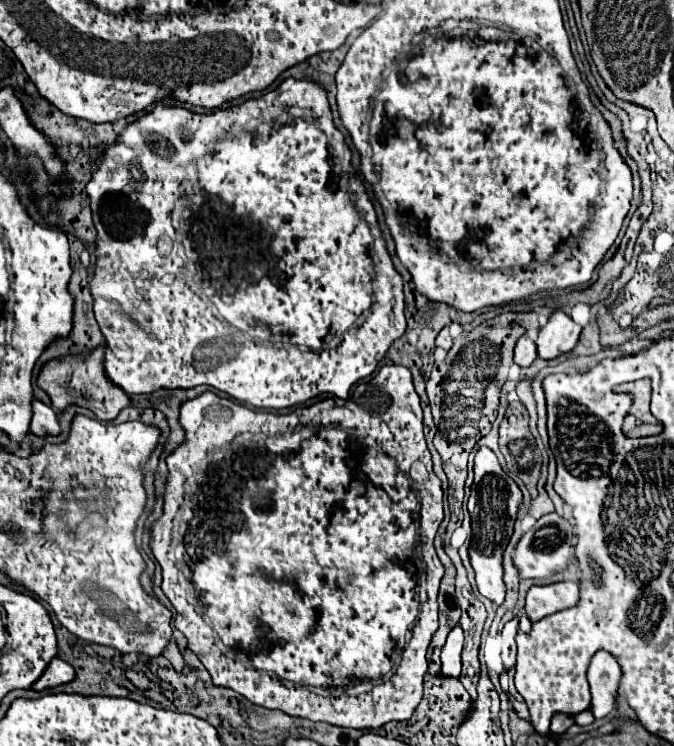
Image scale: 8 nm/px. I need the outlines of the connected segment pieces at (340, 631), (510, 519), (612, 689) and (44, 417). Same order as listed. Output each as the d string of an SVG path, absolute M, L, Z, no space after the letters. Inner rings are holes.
M384 364L384 366L376 372L376 376L374 376L372 380L366 382L366 396L364 396L364 398L360 398L360 400L358 400L358 398L356 398L356 400L354 400L354 398L348 398L348 402L338 402L338 400L332 400L332 402L334 402L334 404L322 404L322 408L314 408L314 404L312 404L312 406L296 408L296 410L292 410L292 412L288 412L288 414L272 414L271 411L258 411L249 405L234 402L234 400L228 400L228 398L220 398L220 396L216 396L216 394L212 394L212 392L202 392L200 396L196 396L196 398L192 398L192 400L186 400L186 402L180 406L180 416L178 416L178 422L180 422L182 430L186 432L186 436L184 436L184 442L182 442L182 444L180 444L180 446L170 454L170 456L166 456L168 476L166 476L166 490L164 490L164 514L162 514L162 516L160 516L160 518L150 526L150 550L152 550L152 556L158 560L158 564L162 566L162 578L164 578L164 580L162 580L162 590L164 590L166 598L172 602L172 606L174 606L174 610L176 610L176 620L174 620L174 624L176 624L176 628L186 636L186 640L188 640L188 648L190 648L190 650L200 658L200 662L204 664L204 668L210 672L214 686L232 688L234 692L242 694L242 696L244 696L246 700L250 700L252 704L256 704L256 706L264 706L264 708L272 708L272 710L282 710L282 712L286 712L288 716L308 718L308 720L312 720L312 722L326 722L326 724L332 724L332 726L354 728L354 730L370 730L370 728L376 730L376 728L380 728L380 726L384 726L384 724L388 724L388 722L392 722L392 720L398 720L398 722L406 722L406 720L410 720L412 714L414 714L414 710L416 710L416 706L418 706L420 700L422 700L422 678L424 678L426 668L428 668L428 662L426 662L426 650L428 650L428 644L430 644L434 632L438 630L438 614L422 614L422 612L420 612L418 588L424 586L424 590L426 590L426 598L428 598L428 590L432 592L432 584L430 584L430 588L428 588L428 584L424 584L424 582L426 582L426 576L428 576L430 580L436 580L436 578L440 580L442 574L444 574L444 568L442 568L442 564L440 564L440 560L438 560L438 556L436 556L436 552L434 552L434 544L432 544L432 540L434 540L434 536L436 536L436 532L438 532L438 526L440 526L440 522L442 522L442 518L444 518L444 512L442 512L442 488L440 488L440 480L438 480L436 474L432 472L430 452L428 452L428 446L426 446L426 440L424 440L424 434L422 434L422 408L420 408L420 398L418 398L414 386L412 386L412 376L410 376L410 370L408 370L408 368L404 368L404 366L396 366L396 364ZM326 408L330 408L330 412L324 414L324 416L326 416L326 418L324 418L326 422L320 422L320 424L318 424L318 416L322 416L322 412L326 412ZM414 460L422 460L422 462L428 466L430 478L426 480L426 484L418 484L418 482L414 482L410 476L406 476L406 464L412 464ZM168 546L170 546L170 554L172 554L172 562L174 562L174 564L166 558ZM174 566L180 566L180 572L190 580L190 584L180 585L178 578L176 578L176 568L174 568ZM408 622L410 622L410 628L414 626L414 630L412 630L412 640L410 640L410 644L406 646ZM215 639L218 643L224 644L226 648L234 648L234 650L238 650L238 652L244 652L248 664L250 664L250 666L256 666L256 664L258 664L260 668L256 668L256 670L248 670L248 668L244 668L240 662L234 662L234 660L226 658L226 656L218 650L218 646L214 644ZM396 666L398 666L396 676L392 676L390 680L382 682L382 688L376 684L376 686L372 688L370 694L362 694L362 696L348 696L348 694L342 694L342 698L332 698L331 696L324 697L317 695L309 690L309 688L344 688L344 686L354 686L356 682L362 682L362 680L378 680L378 678L386 676L386 672L390 672L390 668L396 668ZM280 680L288 680L288 682L298 684L298 686L286 688L286 686L282 686Z
M482 446L474 456L474 484L470 488L470 498L468 498L468 512L472 518L470 560L476 572L476 584L480 594L496 606L500 606L506 596L506 586L502 580L502 552L514 532L514 520L520 502L522 502L522 492L516 486L516 482L504 474L496 454L490 448Z
M596 652L594 658L590 660L588 666L588 684L592 692L592 714L596 720L608 716L608 712L614 710L616 706L616 696L618 696L618 682L622 676L622 670L614 656L608 652Z
M34 400L32 402L32 412L34 412L32 414L32 424L30 424L32 434L42 438L42 436L58 436L62 432L58 416L50 406L42 404L40 400Z

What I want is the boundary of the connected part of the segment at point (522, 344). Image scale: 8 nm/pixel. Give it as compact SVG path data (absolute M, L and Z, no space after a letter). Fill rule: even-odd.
M522 336L516 342L516 348L514 348L514 362L518 366L530 366L536 358L538 358L536 342L532 338L528 338L528 336Z

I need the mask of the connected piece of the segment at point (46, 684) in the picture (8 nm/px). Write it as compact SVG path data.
M54 658L54 660L48 664L46 672L34 682L34 690L42 692L42 690L46 690L46 688L56 688L56 686L62 686L62 684L72 682L74 678L76 678L74 668L72 668L68 662L60 660L60 658Z

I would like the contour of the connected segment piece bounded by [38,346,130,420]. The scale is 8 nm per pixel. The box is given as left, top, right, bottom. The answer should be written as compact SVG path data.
M104 346L96 348L88 356L68 356L64 360L52 360L42 368L38 384L42 390L48 392L54 408L64 412L68 406L82 406L92 410L98 420L114 420L120 414L120 410L130 404L126 392L122 392L122 388L116 388L114 384L110 384L110 380L106 380L102 358Z

